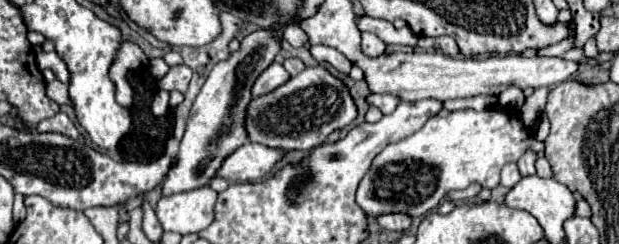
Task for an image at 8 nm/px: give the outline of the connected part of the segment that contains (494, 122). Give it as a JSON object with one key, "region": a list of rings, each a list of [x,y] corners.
{"region":[[[457,110],[449,116],[433,116],[429,122],[413,132],[411,136],[405,136],[399,142],[389,144],[371,164],[369,172],[363,176],[359,188],[357,188],[357,204],[363,208],[367,216],[379,216],[379,214],[391,214],[391,212],[403,212],[409,216],[425,216],[431,212],[441,198],[447,196],[449,190],[463,190],[469,184],[479,184],[481,188],[497,188],[499,186],[499,172],[505,164],[517,162],[527,150],[543,152],[545,144],[539,142],[533,136],[533,128],[525,126],[523,120],[517,116],[517,112],[511,110]]]}

